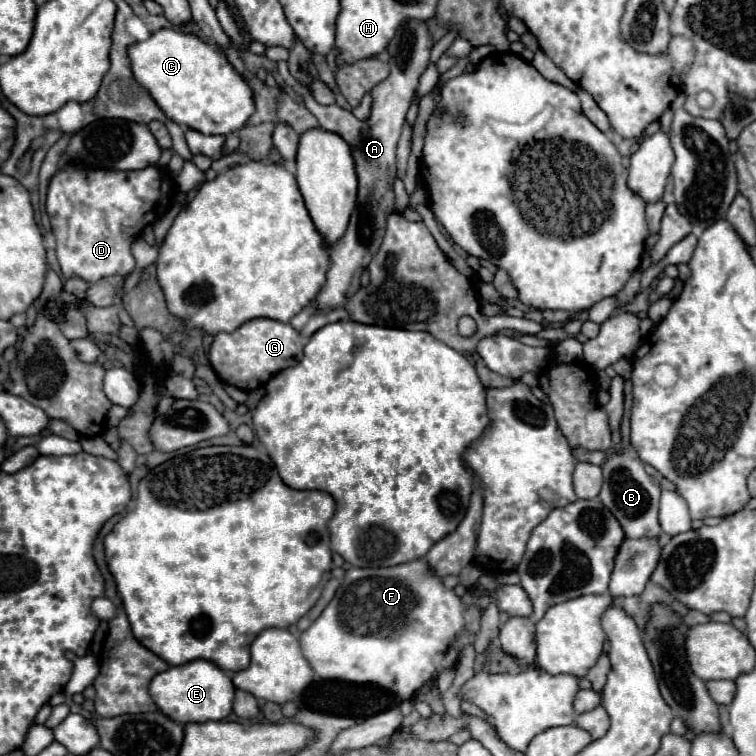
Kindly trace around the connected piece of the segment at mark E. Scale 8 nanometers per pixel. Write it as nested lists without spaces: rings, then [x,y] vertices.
[[[193,660],[181,666],[171,666],[167,672],[161,672],[149,684],[151,698],[157,708],[169,716],[173,722],[191,724],[191,722],[207,722],[207,720],[223,720],[233,710],[235,686],[231,678],[217,668],[209,660]]]

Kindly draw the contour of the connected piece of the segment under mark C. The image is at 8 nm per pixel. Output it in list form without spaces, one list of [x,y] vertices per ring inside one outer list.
[[[161,28],[147,40],[127,48],[133,78],[149,92],[163,114],[203,134],[231,134],[241,130],[255,112],[249,84],[233,70],[223,54],[193,34]]]

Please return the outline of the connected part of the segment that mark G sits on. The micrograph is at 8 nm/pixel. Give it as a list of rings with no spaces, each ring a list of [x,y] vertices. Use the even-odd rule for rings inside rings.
[[[257,318],[247,320],[235,332],[217,334],[209,350],[209,362],[221,382],[249,392],[263,386],[273,374],[281,372],[283,368],[295,366],[303,358],[303,346],[305,338],[291,324],[281,324],[269,318]],[[237,356],[241,356],[239,360],[243,362],[239,364],[243,366],[237,366]]]

